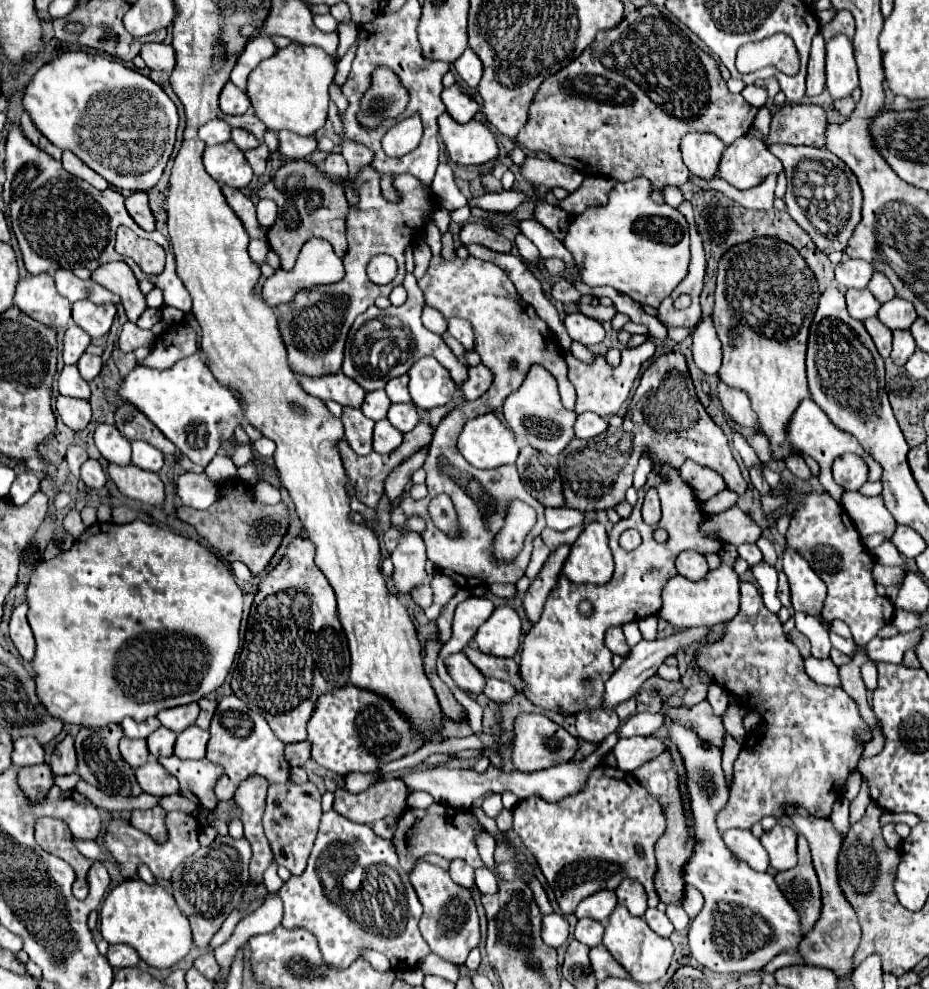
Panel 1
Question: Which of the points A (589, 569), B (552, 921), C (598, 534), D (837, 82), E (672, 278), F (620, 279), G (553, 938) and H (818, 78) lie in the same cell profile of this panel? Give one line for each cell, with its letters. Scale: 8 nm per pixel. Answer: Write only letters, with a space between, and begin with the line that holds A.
A C
B G
D
E F
H

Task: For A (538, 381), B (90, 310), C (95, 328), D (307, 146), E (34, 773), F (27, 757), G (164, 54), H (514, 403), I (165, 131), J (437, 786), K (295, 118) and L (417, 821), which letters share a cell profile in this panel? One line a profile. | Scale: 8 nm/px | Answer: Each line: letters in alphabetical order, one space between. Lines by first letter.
A H
B C
D
E
F
G
I
J
K
L

